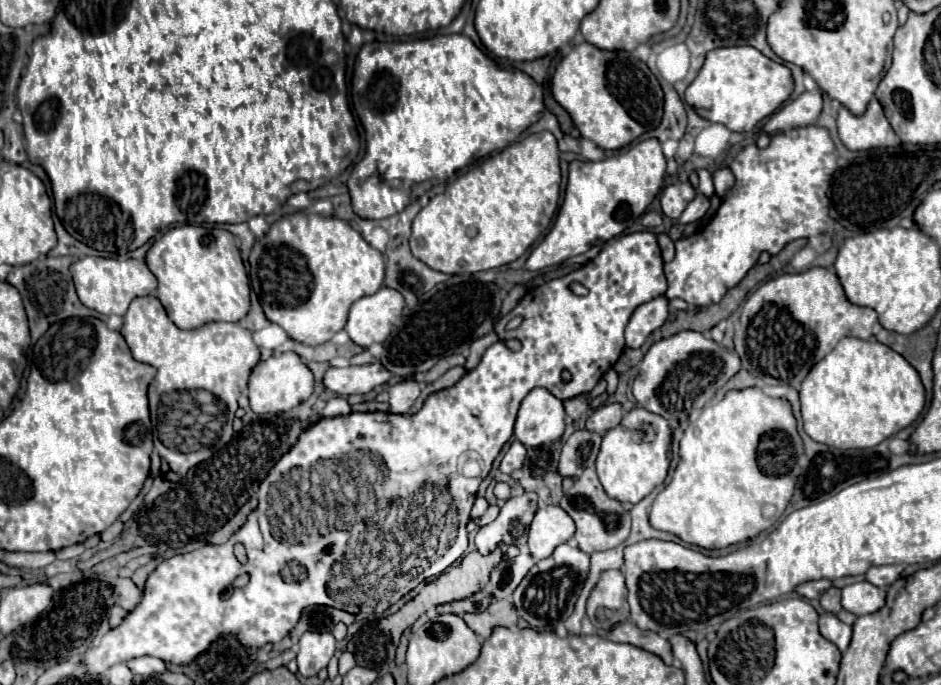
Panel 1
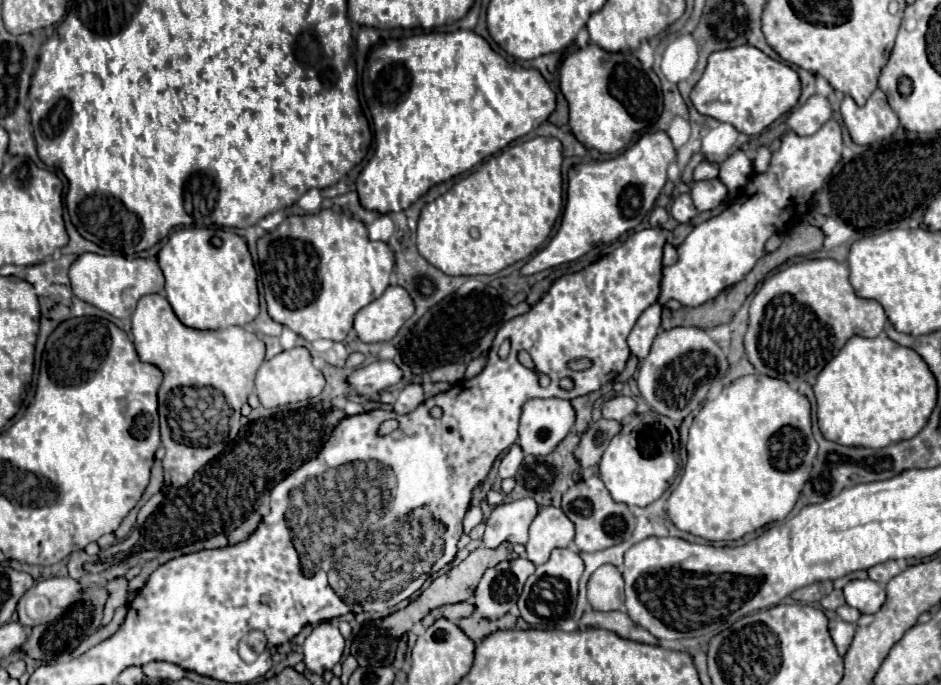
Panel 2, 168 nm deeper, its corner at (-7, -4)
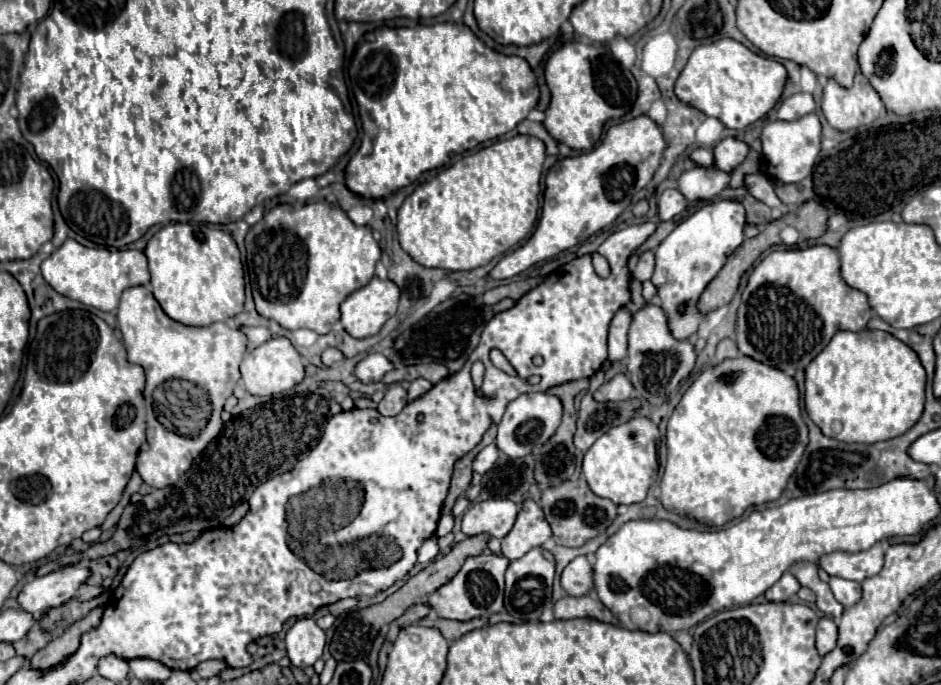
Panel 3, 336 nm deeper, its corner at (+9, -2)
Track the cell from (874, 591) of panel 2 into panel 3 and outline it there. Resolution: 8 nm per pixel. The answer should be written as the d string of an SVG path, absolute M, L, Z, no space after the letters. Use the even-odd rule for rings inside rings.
M830 578L830 590L834 594L834 598L842 604L842 606L854 606L858 600L860 600L860 594L862 594L862 588L858 582L852 582L852 580L846 580L846 578Z

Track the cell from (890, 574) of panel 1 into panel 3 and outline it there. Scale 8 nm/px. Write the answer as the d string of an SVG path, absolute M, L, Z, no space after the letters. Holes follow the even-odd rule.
M874 544L870 550L848 554L848 552L832 552L820 558L820 566L830 576L840 576L846 580L862 582L870 576L876 576L884 564L884 548L882 544Z

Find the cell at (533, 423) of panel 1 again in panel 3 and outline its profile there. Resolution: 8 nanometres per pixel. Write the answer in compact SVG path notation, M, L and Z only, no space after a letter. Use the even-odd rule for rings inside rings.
M530 392L522 394L516 400L512 400L506 406L506 412L502 416L502 422L498 426L498 436L496 436L496 446L510 458L522 458L528 456L534 448L542 446L560 426L562 418L562 404L560 398L550 396L546 392Z

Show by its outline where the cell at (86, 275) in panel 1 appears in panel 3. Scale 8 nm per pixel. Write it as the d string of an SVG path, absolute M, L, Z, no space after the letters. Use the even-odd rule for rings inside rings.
M66 240L50 258L44 260L42 276L58 294L64 294L66 298L98 308L102 312L114 312L118 308L120 294L126 288L146 286L151 279L144 250L116 250L102 246L86 248L76 240Z

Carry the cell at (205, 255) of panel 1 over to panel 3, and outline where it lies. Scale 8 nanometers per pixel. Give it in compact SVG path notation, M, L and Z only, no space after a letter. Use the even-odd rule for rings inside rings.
M166 224L144 250L152 274L152 294L162 310L186 326L208 326L244 310L244 268L234 238L204 224Z

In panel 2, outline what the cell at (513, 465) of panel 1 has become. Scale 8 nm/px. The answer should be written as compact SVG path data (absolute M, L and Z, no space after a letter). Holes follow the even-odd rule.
M512 444L510 450L508 450L508 454L506 454L506 456L502 458L502 462L500 462L498 476L500 476L500 478L512 478L512 476L518 472L518 468L520 468L522 458L524 458L522 448L520 448L518 444Z

